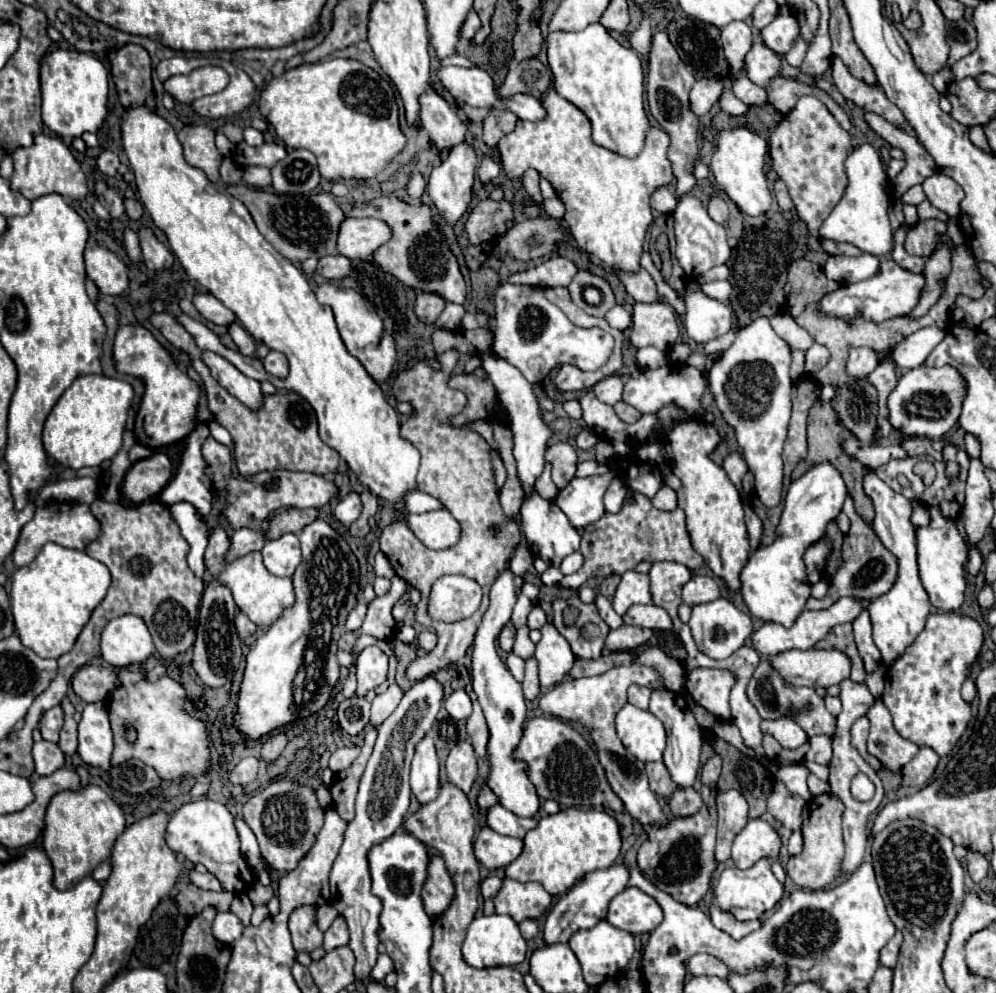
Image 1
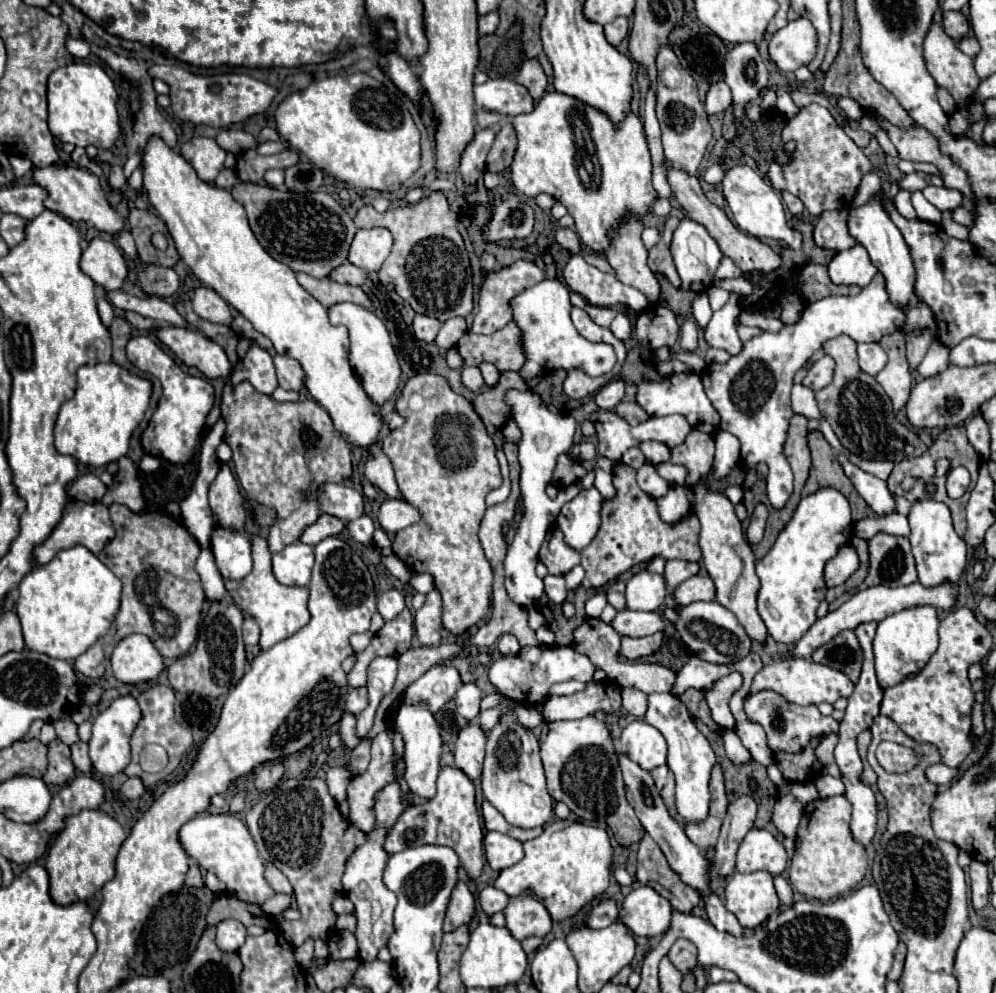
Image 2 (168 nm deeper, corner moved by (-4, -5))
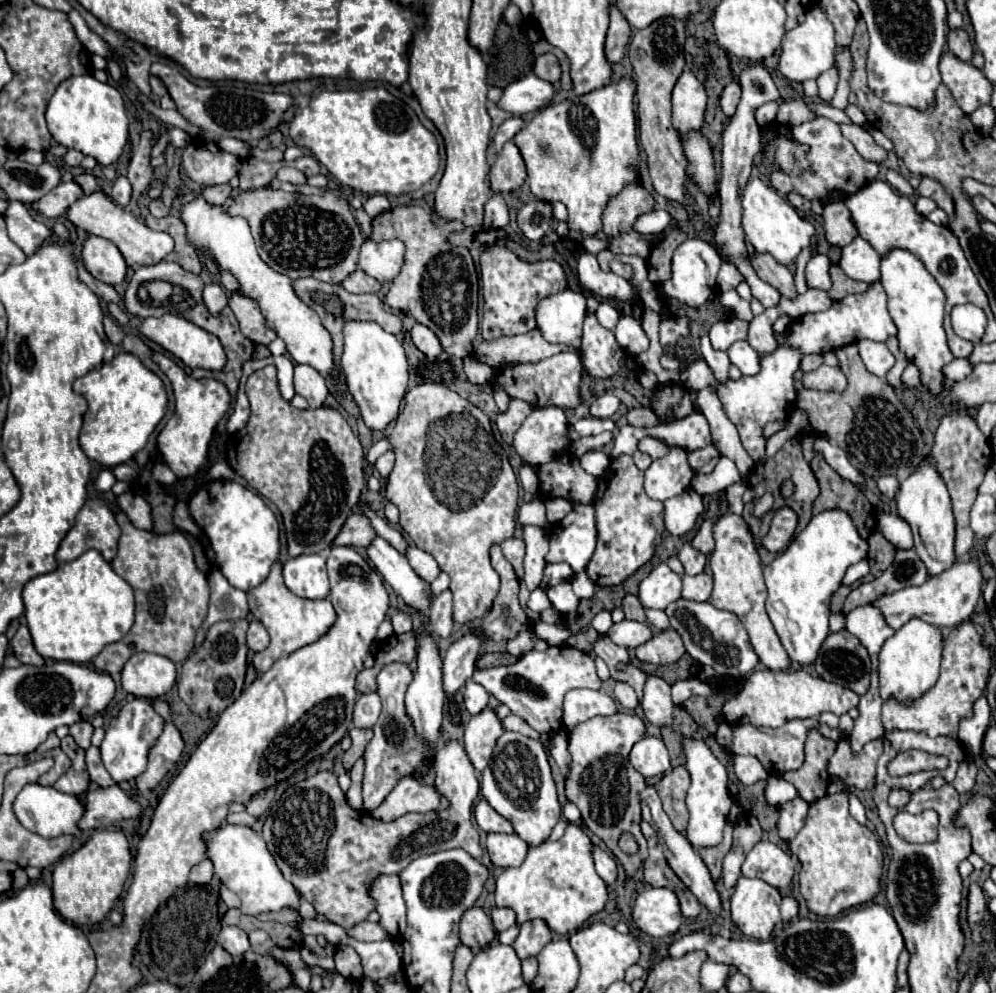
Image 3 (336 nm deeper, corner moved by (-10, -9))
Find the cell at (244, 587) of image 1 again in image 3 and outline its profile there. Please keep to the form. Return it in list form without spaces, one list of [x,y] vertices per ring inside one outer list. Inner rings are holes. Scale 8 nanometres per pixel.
[[[275,561],[271,567],[269,577],[253,587],[251,591],[247,591],[247,601],[249,601],[249,611],[255,619],[259,619],[269,635],[271,635],[271,643],[267,649],[263,649],[261,653],[255,653],[253,657],[253,665],[257,669],[257,673],[267,671],[279,657],[285,657],[289,653],[293,653],[295,649],[309,645],[311,641],[317,641],[335,621],[335,611],[329,599],[303,599],[297,597],[295,593],[291,593],[285,583],[283,583],[283,575],[281,575],[281,561]]]

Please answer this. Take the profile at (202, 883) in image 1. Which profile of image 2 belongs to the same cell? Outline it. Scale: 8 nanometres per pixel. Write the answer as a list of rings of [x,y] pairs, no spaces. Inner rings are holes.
[[[191,865],[189,867],[187,877],[185,877],[185,883],[189,887],[203,887],[203,877],[201,877],[201,871],[199,871],[199,865]]]

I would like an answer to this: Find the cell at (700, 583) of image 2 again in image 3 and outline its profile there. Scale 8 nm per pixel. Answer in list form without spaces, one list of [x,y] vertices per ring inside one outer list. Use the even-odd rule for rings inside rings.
[[[709,573],[699,575],[683,575],[683,599],[689,601],[709,601],[713,591],[713,577]]]

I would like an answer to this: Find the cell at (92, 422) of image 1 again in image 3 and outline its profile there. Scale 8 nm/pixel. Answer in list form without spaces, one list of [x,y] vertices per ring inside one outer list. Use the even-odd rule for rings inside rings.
[[[117,353],[113,361],[75,379],[73,389],[83,393],[87,399],[79,445],[89,459],[101,463],[103,467],[121,465],[143,449],[149,435],[167,411],[163,381],[143,367],[141,361],[131,353]]]

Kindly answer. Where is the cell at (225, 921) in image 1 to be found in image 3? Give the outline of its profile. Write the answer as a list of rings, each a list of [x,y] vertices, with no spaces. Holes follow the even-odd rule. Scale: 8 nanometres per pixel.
[[[223,925],[223,929],[219,931],[219,945],[227,951],[227,953],[231,953],[231,955],[235,955],[235,957],[239,957],[239,955],[243,955],[247,949],[249,949],[249,939],[247,939],[247,933],[243,931],[243,929],[239,929],[239,927],[229,927],[229,925]]]

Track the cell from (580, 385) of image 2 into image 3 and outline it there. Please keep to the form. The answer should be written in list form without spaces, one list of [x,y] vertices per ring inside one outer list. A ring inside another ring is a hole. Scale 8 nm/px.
[[[593,313],[585,317],[583,323],[583,347],[581,347],[581,361],[583,369],[589,377],[609,379],[613,377],[623,359],[625,351],[619,347],[615,335],[601,327]]]

